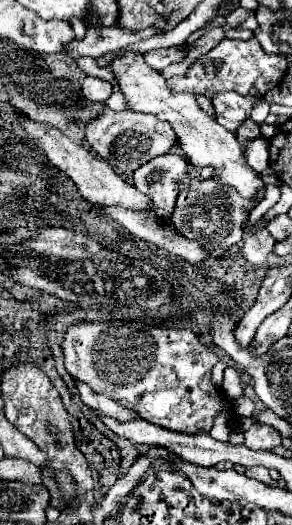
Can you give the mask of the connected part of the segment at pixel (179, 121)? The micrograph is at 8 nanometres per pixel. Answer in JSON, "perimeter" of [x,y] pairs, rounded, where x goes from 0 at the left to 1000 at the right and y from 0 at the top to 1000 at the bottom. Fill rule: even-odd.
{"perimeter":[[[432,99],[404,110],[390,110],[363,130],[390,141],[390,149],[411,164],[411,175],[432,183],[432,210],[527,217],[534,225],[575,229],[589,236],[589,244],[603,248],[616,282],[630,286],[630,293],[651,301],[651,309],[671,320],[705,320],[705,316],[733,320],[726,339],[767,347],[774,354],[795,354],[829,377],[877,381],[884,366],[911,358],[897,339],[849,316],[849,309],[822,286],[822,274],[808,267],[808,255],[795,255],[788,248],[767,248],[767,240],[753,240],[740,229],[726,229],[712,217],[699,217],[658,179],[589,183],[582,171],[568,168],[562,145],[541,133],[514,130],[493,118],[493,107],[479,99]]]}

